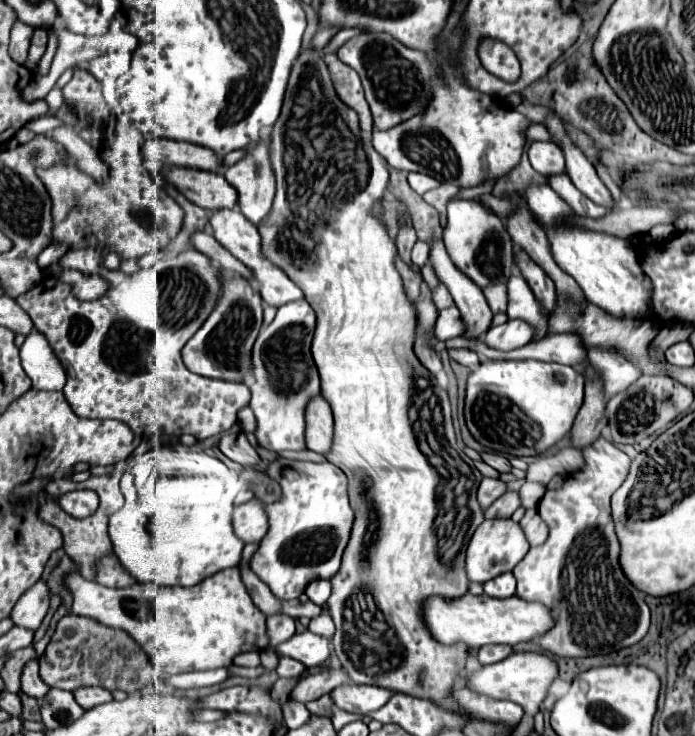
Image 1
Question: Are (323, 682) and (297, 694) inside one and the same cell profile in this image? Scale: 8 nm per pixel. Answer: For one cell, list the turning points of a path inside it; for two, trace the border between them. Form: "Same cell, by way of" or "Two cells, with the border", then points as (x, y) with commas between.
Same cell, by way of (309, 682)

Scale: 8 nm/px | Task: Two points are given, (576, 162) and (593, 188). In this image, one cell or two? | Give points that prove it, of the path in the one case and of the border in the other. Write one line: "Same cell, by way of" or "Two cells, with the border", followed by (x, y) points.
Same cell, by way of (584, 176)

